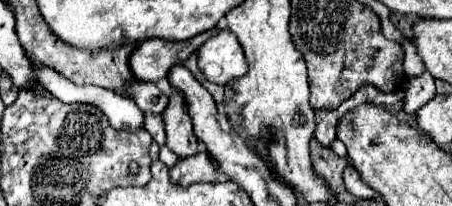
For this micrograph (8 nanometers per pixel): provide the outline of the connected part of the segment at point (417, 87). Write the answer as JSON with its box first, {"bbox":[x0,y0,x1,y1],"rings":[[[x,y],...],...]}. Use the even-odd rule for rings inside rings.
{"bbox":[404,71,436,115],"rings":[[[424,71],[418,77],[408,77],[404,93],[406,93],[406,97],[404,97],[404,111],[408,115],[414,115],[422,105],[426,105],[436,95],[434,77],[428,71]]]}

